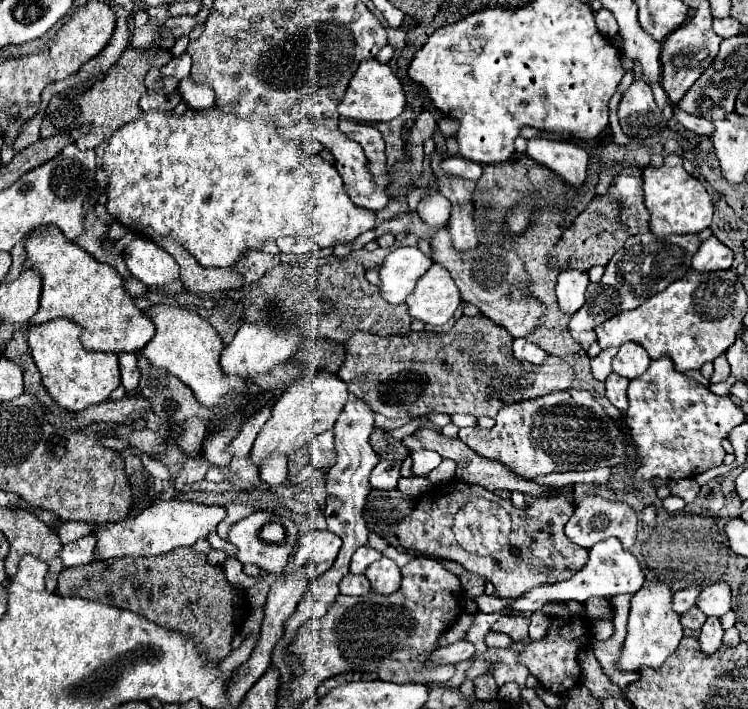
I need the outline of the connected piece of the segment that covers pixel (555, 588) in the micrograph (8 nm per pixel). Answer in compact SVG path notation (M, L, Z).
M608 538L608 540L602 540L590 548L590 560L586 562L586 566L582 570L572 574L570 580L560 580L554 584L536 586L530 592L526 592L522 598L518 598L510 606L510 610L512 610L512 614L520 614L520 612L534 614L550 602L568 602L568 600L586 602L590 596L612 598L616 594L634 594L636 590L642 588L644 580L646 580L644 570L640 566L640 562L632 556L632 552L626 552L618 538Z

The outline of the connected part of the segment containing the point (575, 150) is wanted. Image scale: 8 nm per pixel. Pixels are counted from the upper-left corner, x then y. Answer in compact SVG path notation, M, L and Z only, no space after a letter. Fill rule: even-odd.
M532 138L528 140L526 156L558 174L566 186L580 188L588 172L588 154L574 142Z

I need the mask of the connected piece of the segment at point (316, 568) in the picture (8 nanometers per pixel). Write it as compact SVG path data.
M330 530L306 532L296 548L292 564L298 570L304 568L304 572L310 578L320 578L324 570L328 570L334 564L340 546L340 538Z

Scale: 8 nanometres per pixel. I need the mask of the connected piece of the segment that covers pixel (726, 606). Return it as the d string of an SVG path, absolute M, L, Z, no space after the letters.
M714 582L714 584L708 584L696 606L706 614L706 616L724 616L726 612L732 610L732 590L730 590L730 584L726 582Z

